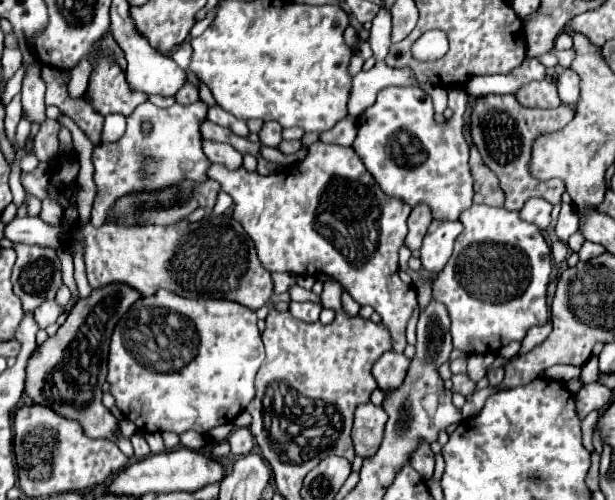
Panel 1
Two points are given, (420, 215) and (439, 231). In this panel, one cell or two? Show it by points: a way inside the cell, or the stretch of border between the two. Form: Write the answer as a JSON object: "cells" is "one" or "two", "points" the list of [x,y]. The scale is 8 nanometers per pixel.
{"cells":"two","points":[[419,249],[422,247],[424,236],[426,235],[427,229],[429,228],[429,225],[432,223],[433,219]]}

